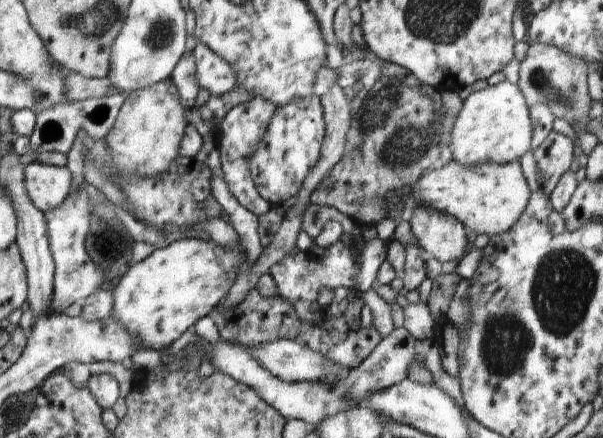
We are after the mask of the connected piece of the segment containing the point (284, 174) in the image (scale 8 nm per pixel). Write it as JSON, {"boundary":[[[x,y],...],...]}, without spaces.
{"boundary":[[[313,94],[297,96],[275,110],[256,150],[248,159],[256,190],[271,207],[299,193],[303,180],[319,161],[325,130],[322,103]]]}

